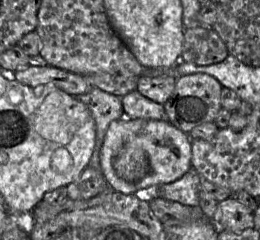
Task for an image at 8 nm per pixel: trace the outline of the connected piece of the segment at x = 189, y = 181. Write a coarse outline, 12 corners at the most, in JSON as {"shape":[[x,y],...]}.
{"shape":[[190,169],[174,182],[135,193],[199,206],[201,178]]}

